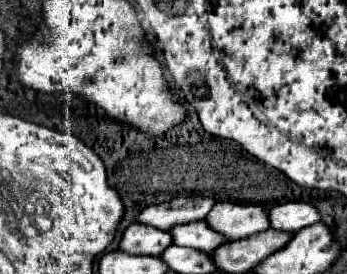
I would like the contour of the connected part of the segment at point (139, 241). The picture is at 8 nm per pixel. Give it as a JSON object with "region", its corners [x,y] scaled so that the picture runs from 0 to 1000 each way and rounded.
{"region":[[[380,814],[352,850],[346,916],[369,923],[369,931],[455,938],[490,887],[496,887],[496,865],[484,858],[484,843],[461,843],[450,828],[427,828],[409,814]]]}

